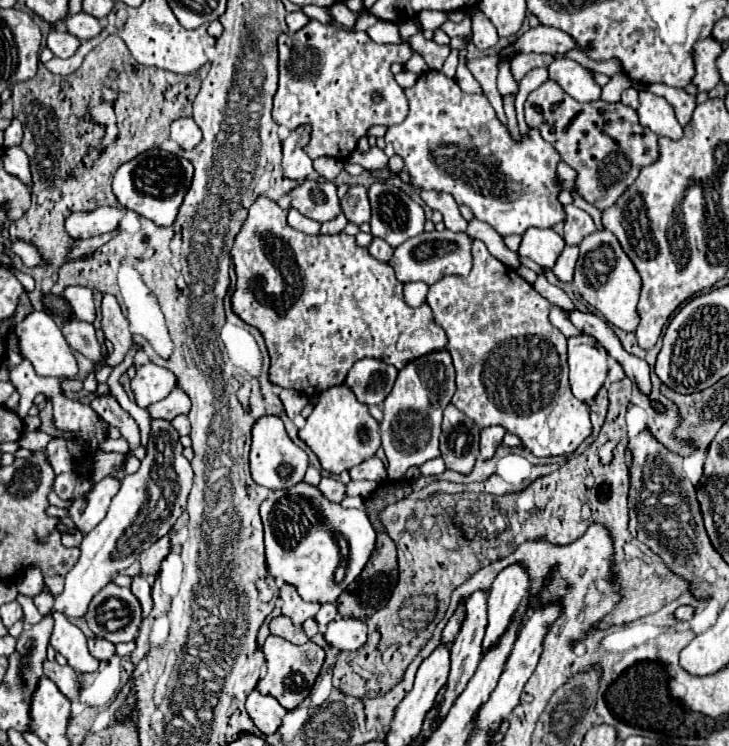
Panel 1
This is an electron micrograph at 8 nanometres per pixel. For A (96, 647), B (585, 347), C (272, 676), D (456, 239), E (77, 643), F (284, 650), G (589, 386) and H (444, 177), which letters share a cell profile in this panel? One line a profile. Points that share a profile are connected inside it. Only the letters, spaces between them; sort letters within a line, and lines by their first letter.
A
B G
C F
D
E
H

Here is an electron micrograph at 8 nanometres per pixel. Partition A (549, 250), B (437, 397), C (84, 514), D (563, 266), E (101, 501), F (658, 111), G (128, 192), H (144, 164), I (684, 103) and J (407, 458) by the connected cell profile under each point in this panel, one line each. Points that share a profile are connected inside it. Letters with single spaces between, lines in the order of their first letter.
A
B J
C E
D
F
G H
I

